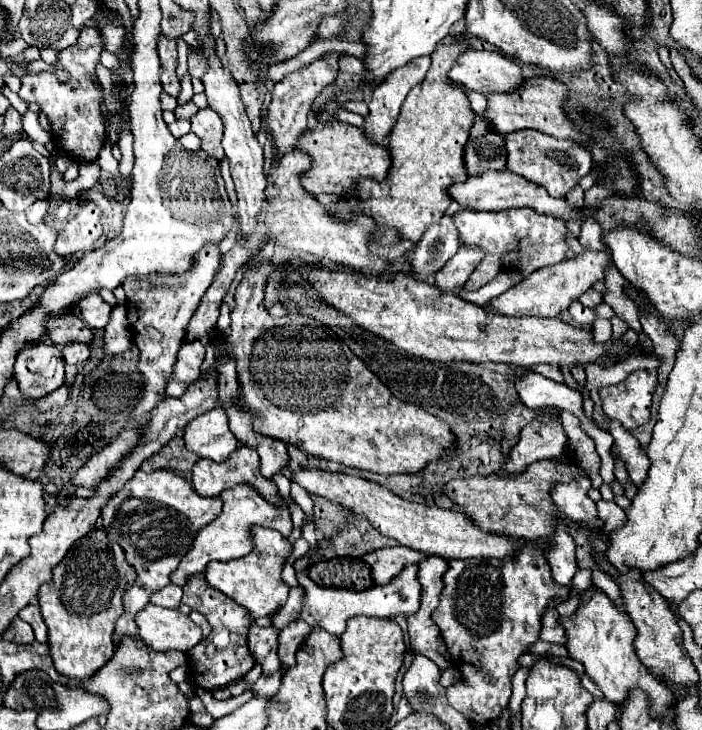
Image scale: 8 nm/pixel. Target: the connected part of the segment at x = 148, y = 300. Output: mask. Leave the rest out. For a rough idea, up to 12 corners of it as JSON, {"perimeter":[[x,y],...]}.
{"perimeter":[[206,244],[186,274],[128,278],[148,418],[166,396],[186,326],[220,268]]}

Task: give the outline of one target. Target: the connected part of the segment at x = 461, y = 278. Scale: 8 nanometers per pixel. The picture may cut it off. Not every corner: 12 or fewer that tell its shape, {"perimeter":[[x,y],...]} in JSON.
{"perimeter":[[462,246],[436,272],[444,292],[462,288],[482,258],[482,250]]}

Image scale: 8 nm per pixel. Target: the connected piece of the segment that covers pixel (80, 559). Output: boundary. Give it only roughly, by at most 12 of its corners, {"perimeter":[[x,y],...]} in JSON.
{"perimeter":[[104,528],[38,592],[54,666],[88,678],[114,654],[136,580]]}

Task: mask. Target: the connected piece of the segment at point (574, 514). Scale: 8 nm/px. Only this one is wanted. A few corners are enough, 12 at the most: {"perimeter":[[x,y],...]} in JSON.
{"perimeter":[[590,478],[554,486],[552,498],[572,520],[594,520]]}

